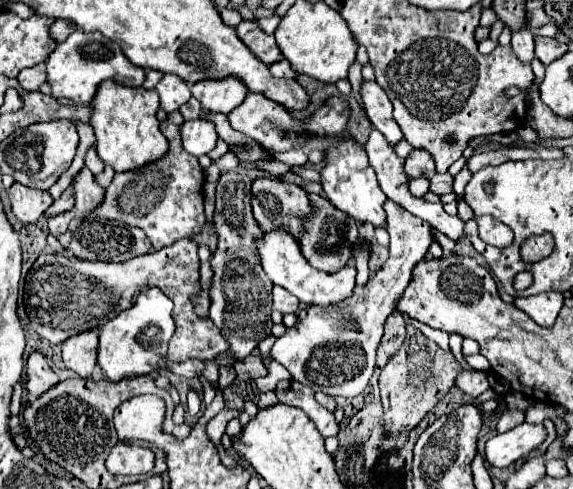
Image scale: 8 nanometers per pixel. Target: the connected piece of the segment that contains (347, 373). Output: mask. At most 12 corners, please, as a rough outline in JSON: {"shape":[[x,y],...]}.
{"shape":[[386,200],[390,258],[270,356],[328,396],[364,392],[384,320],[434,228]]}

